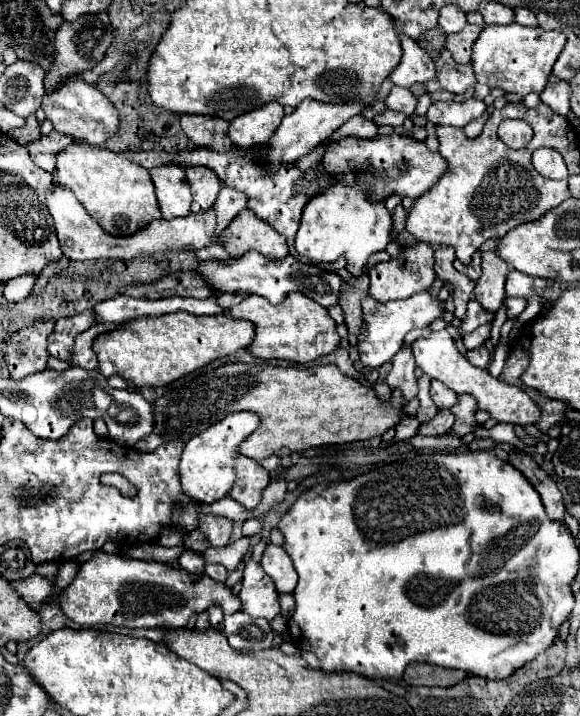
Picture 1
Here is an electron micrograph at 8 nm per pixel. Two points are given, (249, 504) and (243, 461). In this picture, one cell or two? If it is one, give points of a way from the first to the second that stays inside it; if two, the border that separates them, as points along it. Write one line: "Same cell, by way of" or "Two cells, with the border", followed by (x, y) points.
Same cell, by way of (249, 491)

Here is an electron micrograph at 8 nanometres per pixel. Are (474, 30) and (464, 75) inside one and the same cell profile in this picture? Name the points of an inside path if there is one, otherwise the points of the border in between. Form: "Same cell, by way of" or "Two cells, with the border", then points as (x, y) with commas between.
Two cells, with the border (446, 49), (448, 49), (452, 53), (452, 58), (454, 58), (454, 60), (458, 64), (466, 65), (471, 63)

